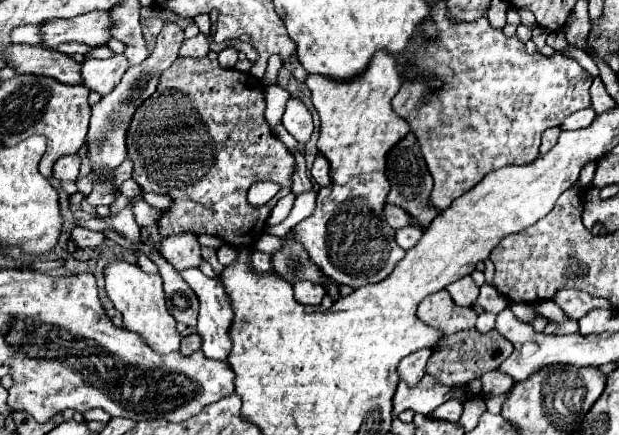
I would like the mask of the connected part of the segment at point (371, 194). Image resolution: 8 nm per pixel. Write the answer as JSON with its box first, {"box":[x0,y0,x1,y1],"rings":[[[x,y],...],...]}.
{"box":[283,49,409,289],"rings":[[[381,49],[353,81],[309,75],[305,85],[309,87],[313,105],[321,117],[317,147],[331,163],[331,185],[321,187],[313,217],[303,219],[283,237],[301,243],[311,263],[339,285],[357,289],[367,283],[383,281],[405,257],[405,251],[393,241],[393,227],[389,227],[381,213],[389,193],[385,155],[409,133],[407,121],[391,109],[391,99],[401,87],[397,61],[389,51]]]}

